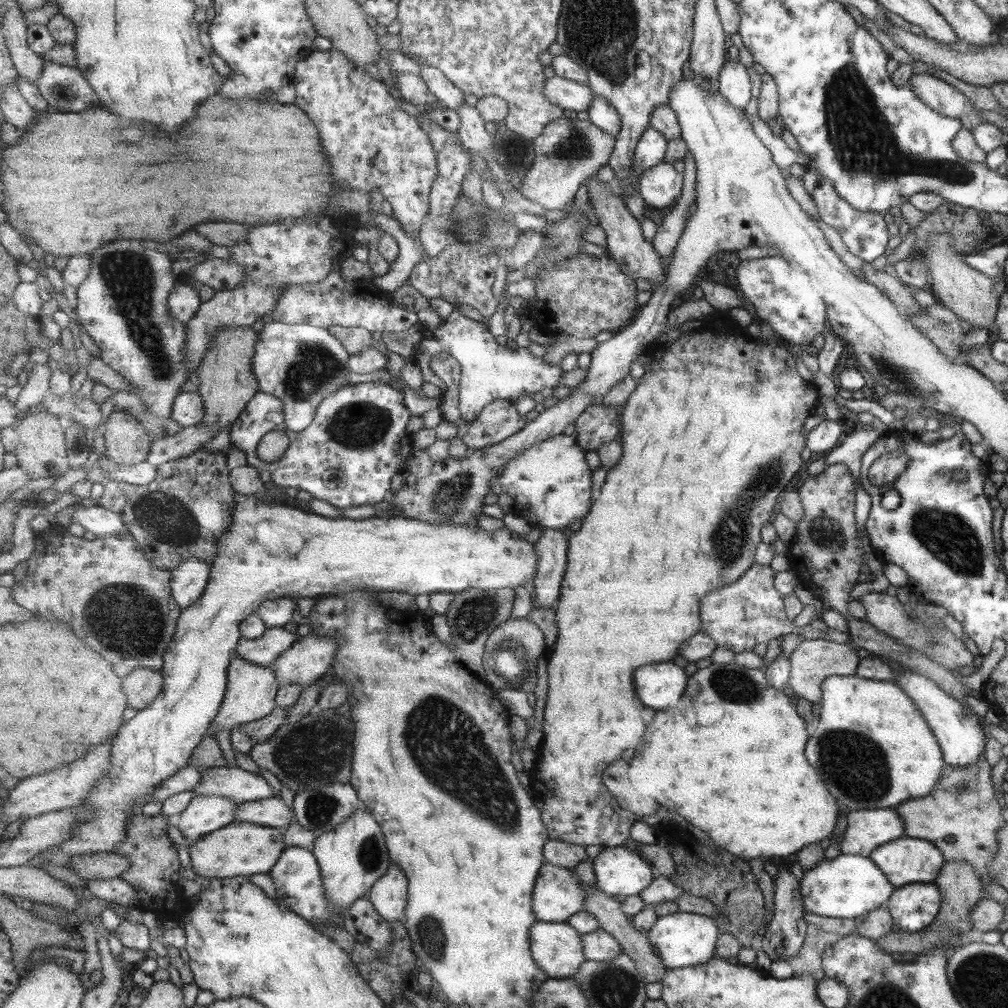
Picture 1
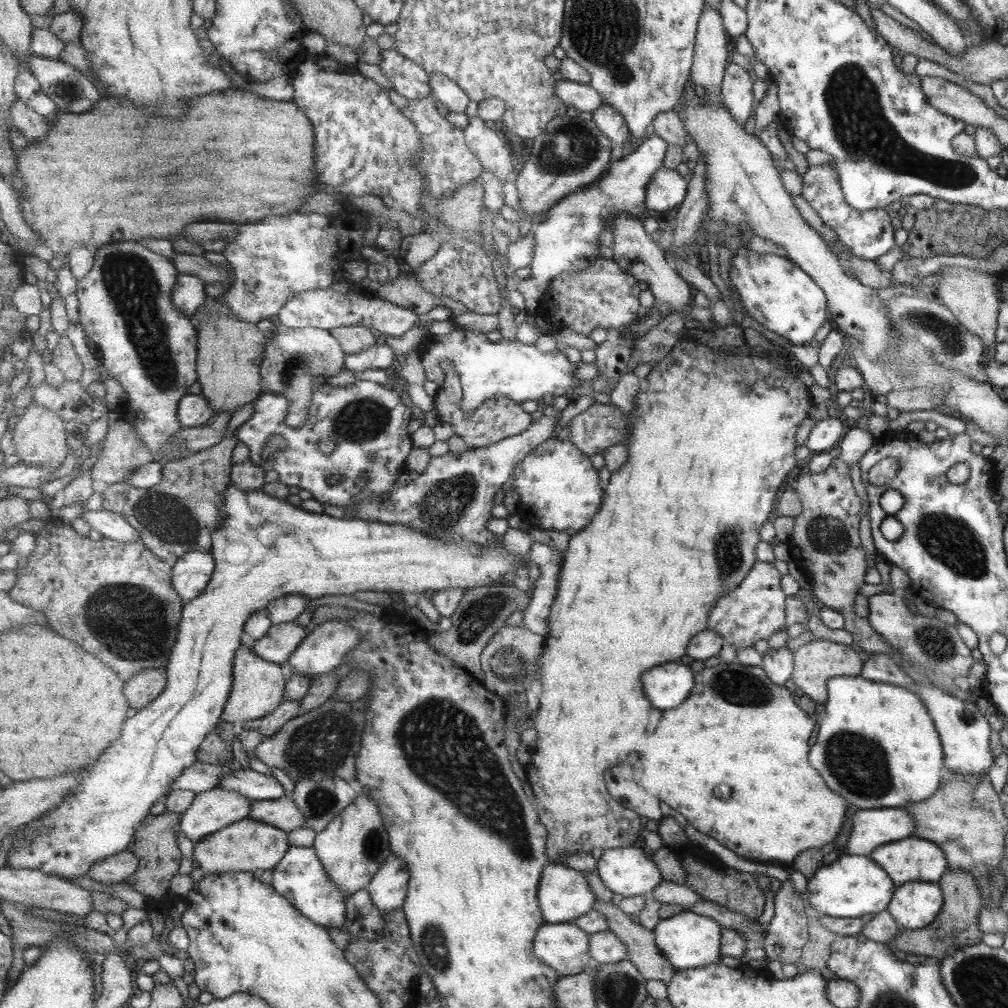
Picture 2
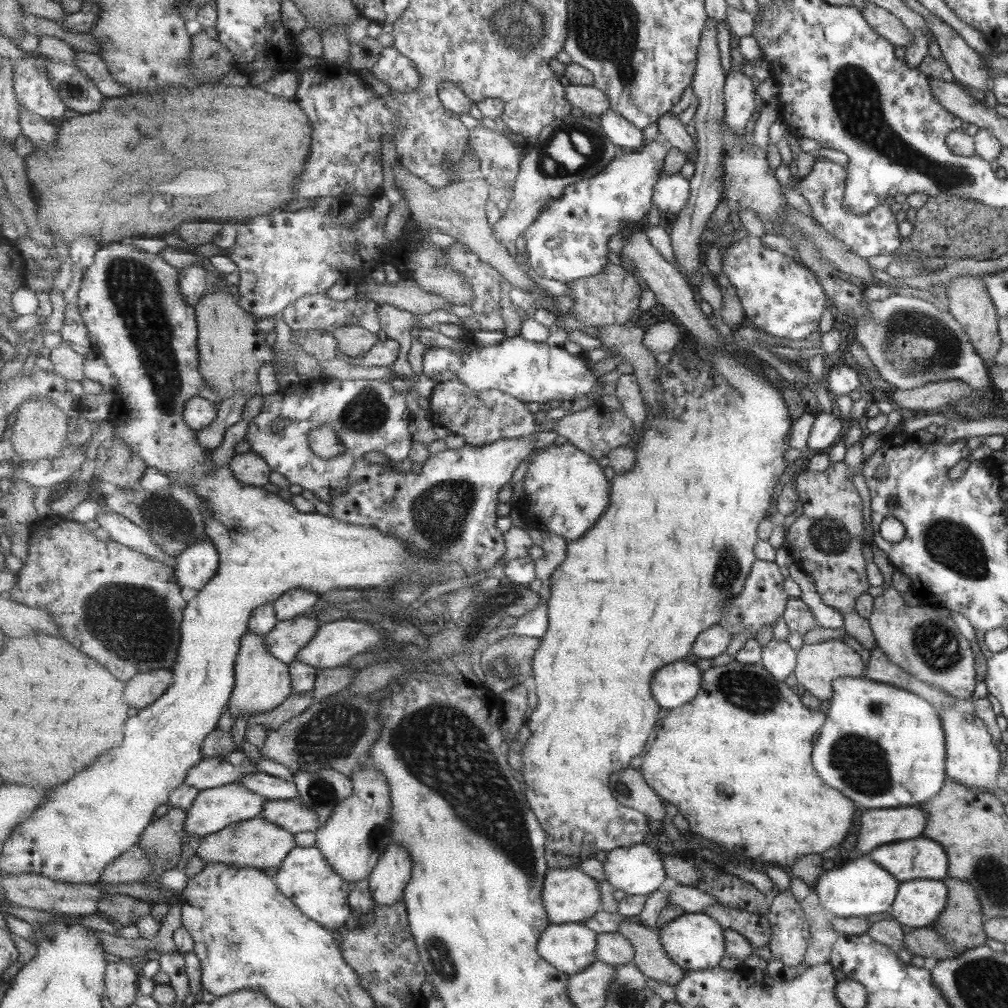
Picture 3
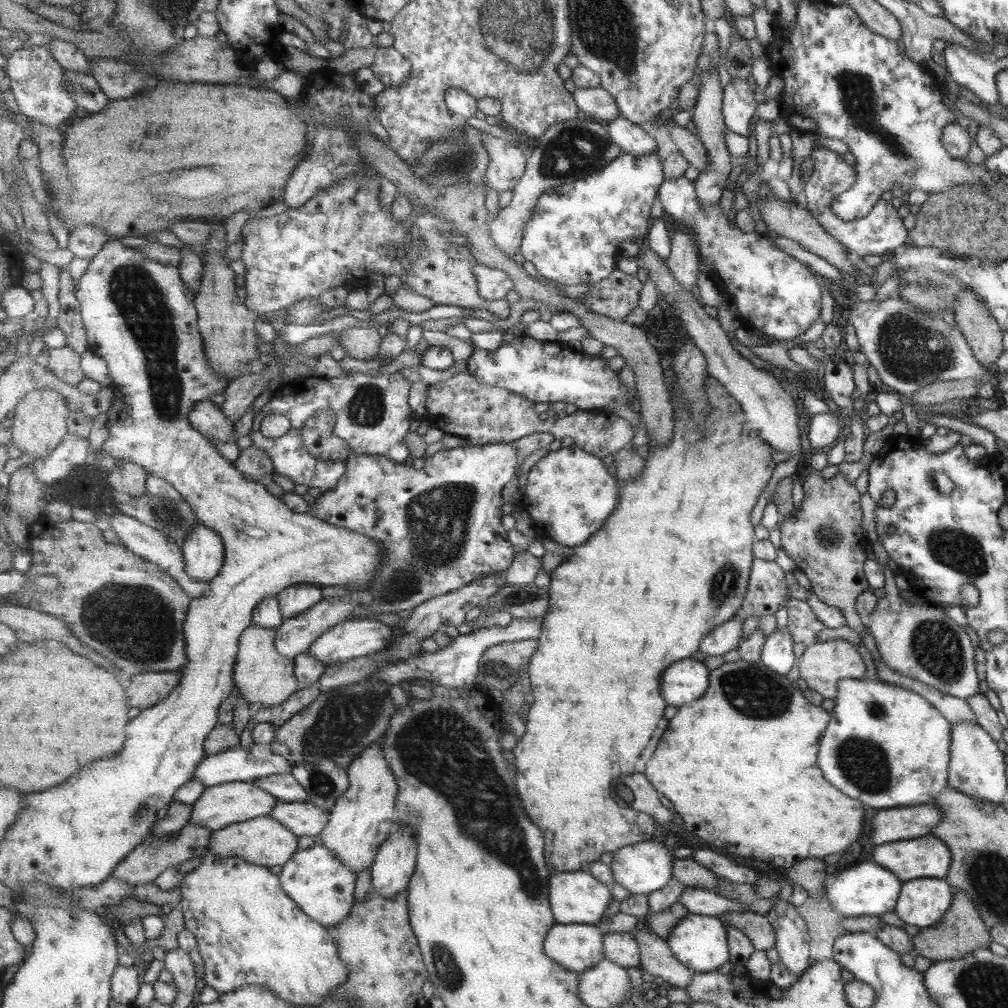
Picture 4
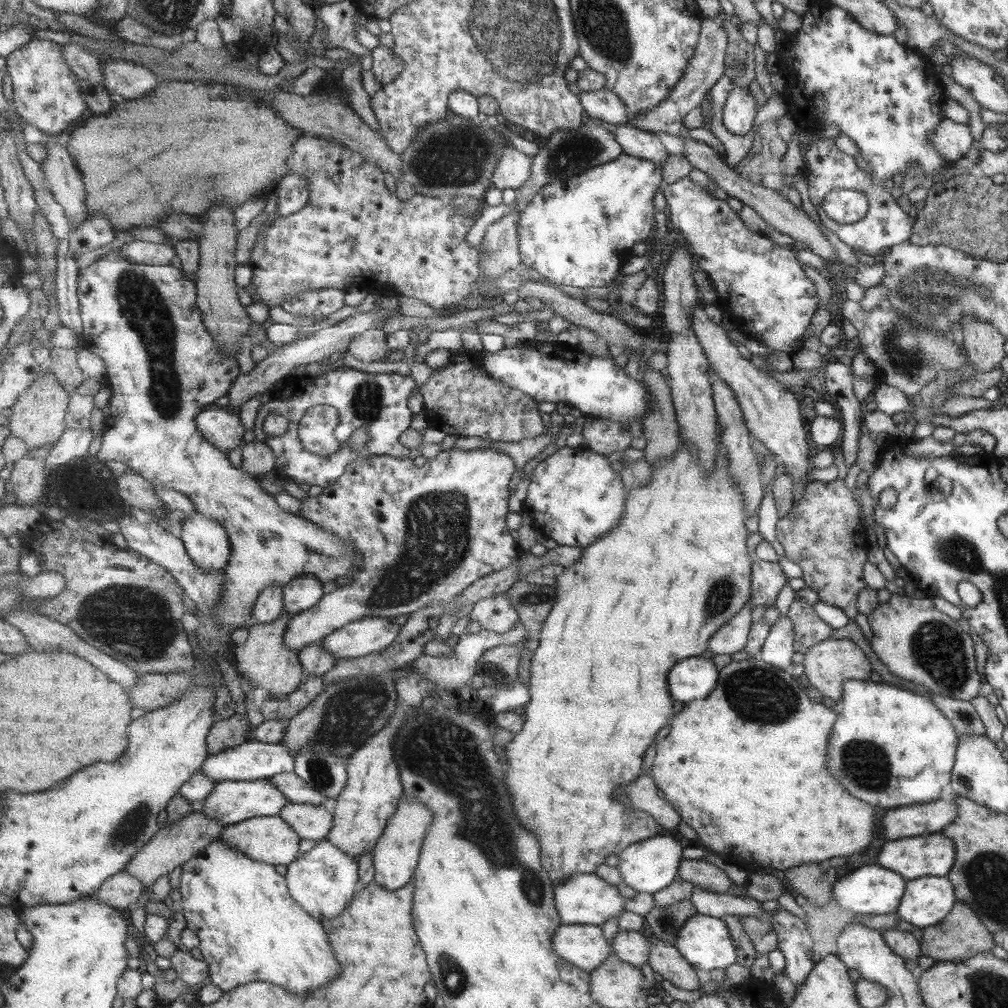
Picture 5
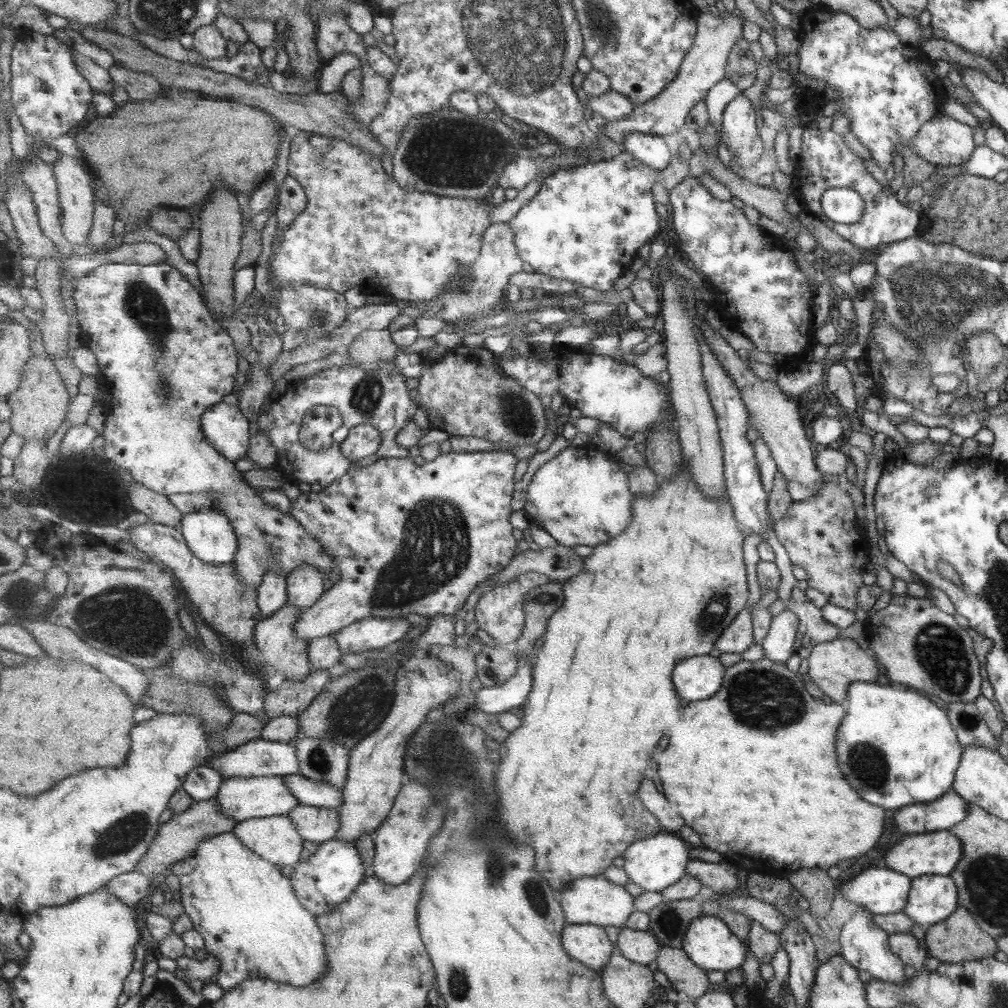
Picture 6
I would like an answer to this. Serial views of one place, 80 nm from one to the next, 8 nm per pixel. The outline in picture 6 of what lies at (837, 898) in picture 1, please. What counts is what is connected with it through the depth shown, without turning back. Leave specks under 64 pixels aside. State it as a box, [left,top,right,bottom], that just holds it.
[837,867,911,915]

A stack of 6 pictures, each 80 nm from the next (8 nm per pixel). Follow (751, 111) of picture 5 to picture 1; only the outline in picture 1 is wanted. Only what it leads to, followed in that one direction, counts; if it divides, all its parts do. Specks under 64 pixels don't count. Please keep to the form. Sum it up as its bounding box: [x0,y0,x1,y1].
[717,59,751,111]

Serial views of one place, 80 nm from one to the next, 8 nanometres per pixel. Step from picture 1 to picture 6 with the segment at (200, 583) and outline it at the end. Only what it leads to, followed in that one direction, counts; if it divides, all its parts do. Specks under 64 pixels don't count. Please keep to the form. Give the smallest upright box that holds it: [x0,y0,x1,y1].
[179,507,240,566]

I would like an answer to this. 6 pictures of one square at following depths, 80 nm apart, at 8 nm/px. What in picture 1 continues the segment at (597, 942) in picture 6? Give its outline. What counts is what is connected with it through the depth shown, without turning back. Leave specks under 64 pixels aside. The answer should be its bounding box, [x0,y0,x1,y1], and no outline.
[530,921,587,979]

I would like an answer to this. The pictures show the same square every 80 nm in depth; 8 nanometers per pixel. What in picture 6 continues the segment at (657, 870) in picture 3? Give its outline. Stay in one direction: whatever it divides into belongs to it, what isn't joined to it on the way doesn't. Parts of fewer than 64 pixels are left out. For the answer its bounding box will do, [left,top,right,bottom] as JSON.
[623,832,691,892]

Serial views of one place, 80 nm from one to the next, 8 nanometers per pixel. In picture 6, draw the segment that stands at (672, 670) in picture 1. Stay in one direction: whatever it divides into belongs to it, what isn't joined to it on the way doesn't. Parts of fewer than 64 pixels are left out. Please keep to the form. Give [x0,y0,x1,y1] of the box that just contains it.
[671,655,724,702]

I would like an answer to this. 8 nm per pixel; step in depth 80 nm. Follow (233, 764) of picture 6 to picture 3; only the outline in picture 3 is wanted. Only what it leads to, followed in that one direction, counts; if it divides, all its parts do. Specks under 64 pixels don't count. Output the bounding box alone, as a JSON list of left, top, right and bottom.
[184,750,295,791]

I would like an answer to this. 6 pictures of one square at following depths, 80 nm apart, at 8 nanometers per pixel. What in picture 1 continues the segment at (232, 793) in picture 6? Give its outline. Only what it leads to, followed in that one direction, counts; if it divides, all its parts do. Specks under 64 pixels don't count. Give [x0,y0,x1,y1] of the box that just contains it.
[178,796,239,844]

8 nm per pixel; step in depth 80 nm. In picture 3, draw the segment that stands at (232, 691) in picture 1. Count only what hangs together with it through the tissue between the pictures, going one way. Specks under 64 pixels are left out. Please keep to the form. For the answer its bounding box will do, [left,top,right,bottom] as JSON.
[229,632,293,719]

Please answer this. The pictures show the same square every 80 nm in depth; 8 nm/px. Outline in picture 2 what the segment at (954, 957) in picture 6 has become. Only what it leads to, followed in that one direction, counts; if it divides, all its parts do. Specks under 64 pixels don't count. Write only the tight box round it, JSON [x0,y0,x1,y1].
[887,868,982,959]

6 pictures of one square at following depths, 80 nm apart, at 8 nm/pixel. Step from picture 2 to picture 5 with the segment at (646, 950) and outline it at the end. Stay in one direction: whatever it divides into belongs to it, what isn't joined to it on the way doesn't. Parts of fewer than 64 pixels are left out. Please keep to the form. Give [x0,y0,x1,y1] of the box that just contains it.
[648,938,699,991]

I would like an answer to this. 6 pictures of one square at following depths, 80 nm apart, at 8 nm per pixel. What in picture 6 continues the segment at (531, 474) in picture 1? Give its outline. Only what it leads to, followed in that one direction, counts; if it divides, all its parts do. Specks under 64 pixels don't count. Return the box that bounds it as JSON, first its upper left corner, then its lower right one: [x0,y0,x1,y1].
[524,445,635,547]

